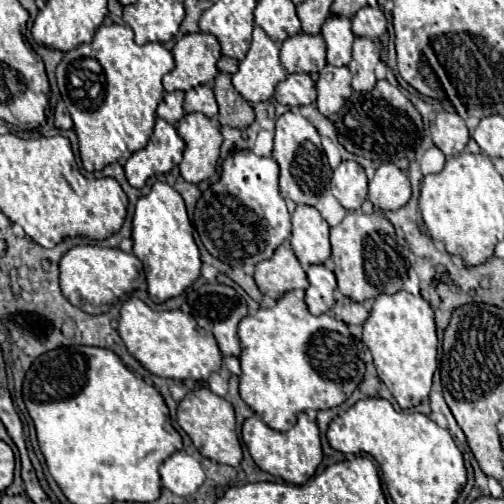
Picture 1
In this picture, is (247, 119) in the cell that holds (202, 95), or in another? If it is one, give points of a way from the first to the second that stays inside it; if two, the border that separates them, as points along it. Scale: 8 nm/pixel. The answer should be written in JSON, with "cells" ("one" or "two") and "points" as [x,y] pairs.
{"cells":"two","points":[[213,86],[214,95],[219,107],[218,116],[215,119]]}

